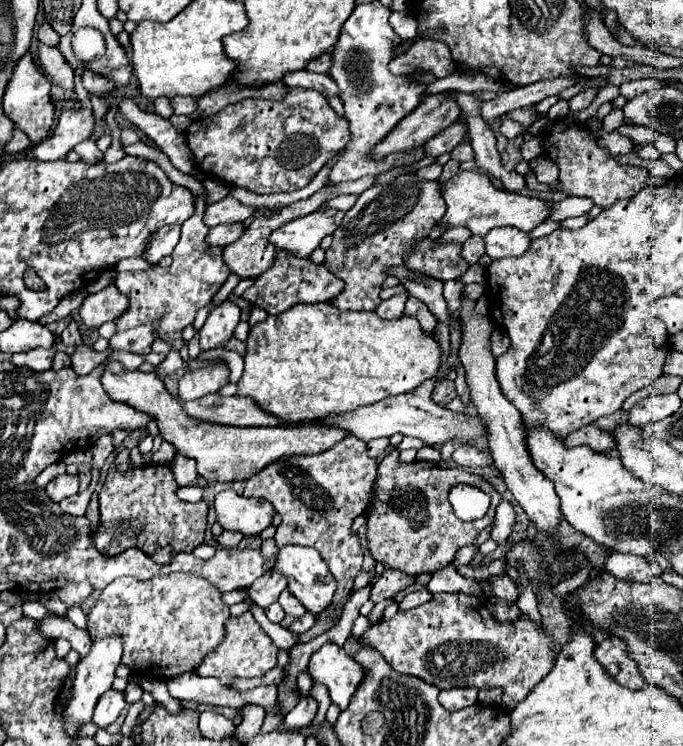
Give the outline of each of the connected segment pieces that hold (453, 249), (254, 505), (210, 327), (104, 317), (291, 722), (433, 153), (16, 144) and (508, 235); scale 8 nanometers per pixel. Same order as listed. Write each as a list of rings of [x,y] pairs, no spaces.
[[[427,238],[411,256],[407,256],[407,268],[425,272],[443,282],[459,278],[469,268],[469,264],[459,256],[459,248],[461,244],[435,244]]]
[[[223,490],[215,496],[215,512],[217,512],[217,522],[223,526],[223,530],[237,530],[245,536],[253,536],[271,524],[271,516],[275,510],[271,502],[267,502],[265,498],[245,498],[239,496],[235,490]]]
[[[223,300],[221,304],[217,304],[209,312],[203,328],[199,330],[201,348],[211,350],[211,348],[217,348],[223,342],[227,342],[233,336],[233,330],[239,322],[239,314],[241,314],[239,306],[233,304],[231,300]]]
[[[109,284],[107,288],[89,294],[85,298],[79,316],[87,328],[99,328],[103,322],[115,320],[125,310],[127,310],[127,298],[113,284]]]
[[[301,698],[299,704],[287,714],[287,718],[283,720],[283,730],[297,730],[297,728],[305,728],[307,724],[311,724],[311,720],[317,714],[317,702],[313,698]]]
[[[451,124],[449,128],[445,128],[443,132],[439,132],[435,138],[431,138],[423,150],[425,150],[425,158],[437,158],[445,152],[451,152],[465,136],[465,126],[461,124]]]
[[[15,128],[15,132],[13,132],[13,138],[7,142],[7,148],[5,148],[5,152],[9,152],[9,154],[15,154],[15,152],[21,152],[21,150],[25,150],[29,146],[29,138],[25,136],[25,132],[21,132],[21,130],[17,130]]]
[[[493,228],[483,236],[483,240],[485,240],[485,252],[491,258],[521,256],[531,244],[529,234],[517,228]]]

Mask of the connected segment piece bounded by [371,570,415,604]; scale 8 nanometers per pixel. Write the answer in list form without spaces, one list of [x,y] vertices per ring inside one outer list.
[[[385,570],[381,574],[381,578],[371,588],[371,600],[375,604],[383,602],[383,600],[391,600],[391,598],[395,598],[397,592],[405,590],[413,582],[415,582],[413,576],[407,576],[407,574],[399,572],[399,570]]]

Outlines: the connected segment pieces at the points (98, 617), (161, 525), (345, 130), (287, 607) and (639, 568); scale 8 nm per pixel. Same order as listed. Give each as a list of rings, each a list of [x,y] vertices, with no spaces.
[[[191,574],[155,576],[155,580],[119,578],[113,580],[89,610],[87,630],[91,640],[109,634],[123,636],[123,664],[135,672],[159,670],[163,678],[193,672],[203,658],[225,638],[229,606],[221,602],[221,592],[207,580]]]
[[[143,466],[131,468],[125,474],[117,474],[115,468],[109,470],[105,486],[99,494],[99,510],[101,510],[101,526],[95,532],[93,540],[95,546],[101,548],[103,554],[113,556],[131,546],[141,548],[149,556],[169,556],[171,552],[193,552],[203,542],[205,536],[205,518],[207,518],[207,504],[205,502],[183,502],[177,498],[177,482],[169,470],[169,466]]]
[[[287,88],[287,94],[283,100],[267,100],[267,98],[245,98],[237,104],[229,104],[225,106],[221,112],[213,114],[213,116],[207,116],[207,118],[199,118],[195,120],[189,128],[187,128],[187,146],[191,148],[193,152],[193,160],[195,164],[199,166],[201,172],[205,172],[207,176],[213,176],[213,178],[219,178],[221,182],[225,184],[231,184],[231,186],[241,186],[241,188],[247,188],[251,192],[257,192],[257,194],[277,194],[277,192],[295,192],[299,188],[305,188],[313,176],[341,150],[347,146],[347,142],[351,140],[351,130],[349,130],[349,122],[345,118],[339,118],[335,114],[335,110],[329,106],[327,98],[321,96],[321,92],[315,92],[315,90],[305,90],[305,88]]]
[[[283,592],[277,600],[281,604],[281,608],[285,610],[285,614],[289,616],[295,616],[295,618],[301,618],[303,614],[307,614],[307,610],[303,608],[303,604],[299,604],[299,600],[295,600],[295,596],[291,596],[291,592]]]
[[[611,552],[605,566],[615,578],[629,580],[629,582],[649,582],[663,574],[663,570],[655,562],[635,556],[635,554]]]

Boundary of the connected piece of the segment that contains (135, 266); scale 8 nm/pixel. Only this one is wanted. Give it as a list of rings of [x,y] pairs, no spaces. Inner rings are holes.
[[[125,258],[115,266],[117,272],[121,272],[121,270],[147,270],[147,268],[149,268],[149,264],[145,264],[141,258]]]

